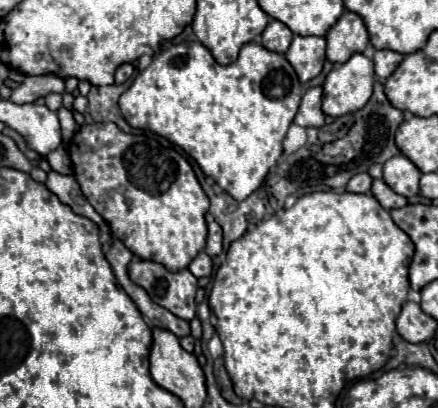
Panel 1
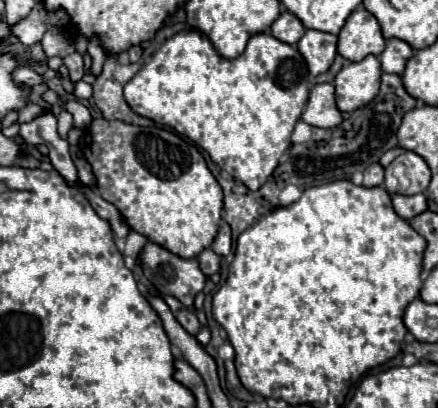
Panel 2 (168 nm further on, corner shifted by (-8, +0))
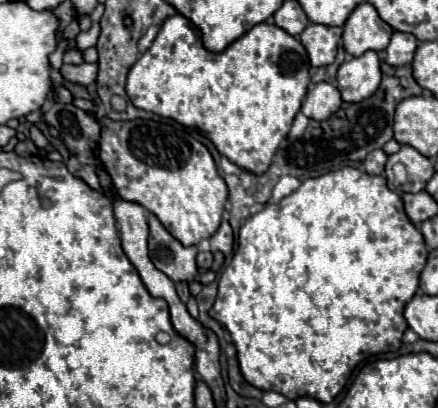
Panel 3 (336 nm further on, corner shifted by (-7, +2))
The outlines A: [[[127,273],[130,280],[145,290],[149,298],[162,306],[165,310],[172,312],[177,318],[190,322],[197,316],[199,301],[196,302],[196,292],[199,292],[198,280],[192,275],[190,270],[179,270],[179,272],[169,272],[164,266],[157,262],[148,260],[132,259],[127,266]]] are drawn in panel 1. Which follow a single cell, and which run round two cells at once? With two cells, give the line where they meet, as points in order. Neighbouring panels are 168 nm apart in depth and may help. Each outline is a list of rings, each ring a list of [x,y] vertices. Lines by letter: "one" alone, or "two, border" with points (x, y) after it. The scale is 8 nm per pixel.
A: one

